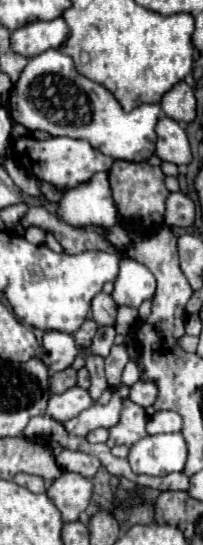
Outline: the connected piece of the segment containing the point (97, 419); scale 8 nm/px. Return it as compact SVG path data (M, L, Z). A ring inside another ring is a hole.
M120 386L114 390L108 404L94 404L92 408L84 410L80 416L64 422L66 430L76 436L86 436L90 430L96 428L112 428L120 420L120 412L124 408L124 400L128 398L128 386Z

